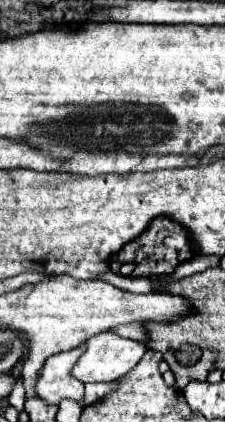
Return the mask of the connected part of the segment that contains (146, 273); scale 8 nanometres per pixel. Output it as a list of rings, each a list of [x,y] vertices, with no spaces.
[[[156,217],[148,229],[138,235],[134,241],[124,245],[118,253],[110,257],[110,269],[118,275],[132,275],[132,277],[158,277],[158,275],[170,275],[180,263],[194,257],[194,245],[186,235],[186,229],[166,217]]]

